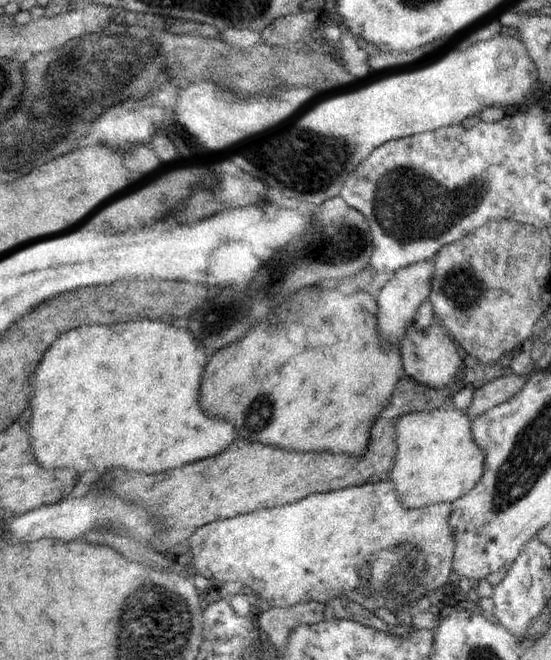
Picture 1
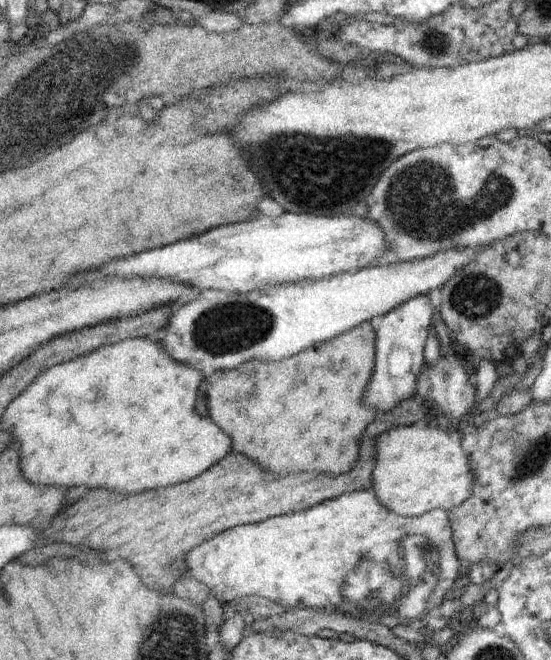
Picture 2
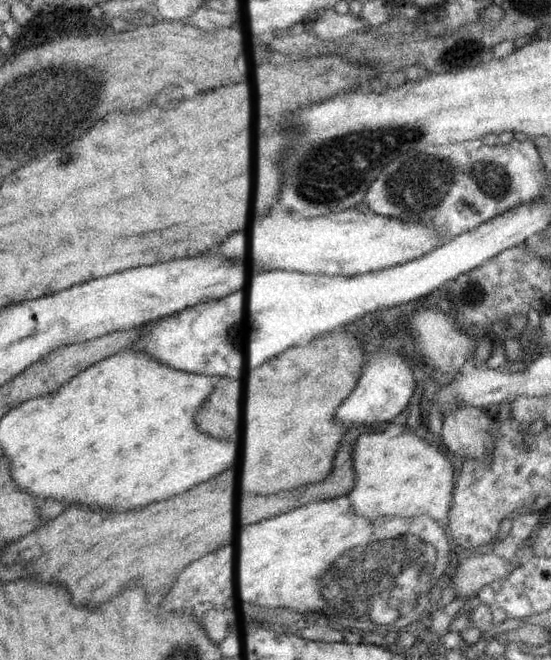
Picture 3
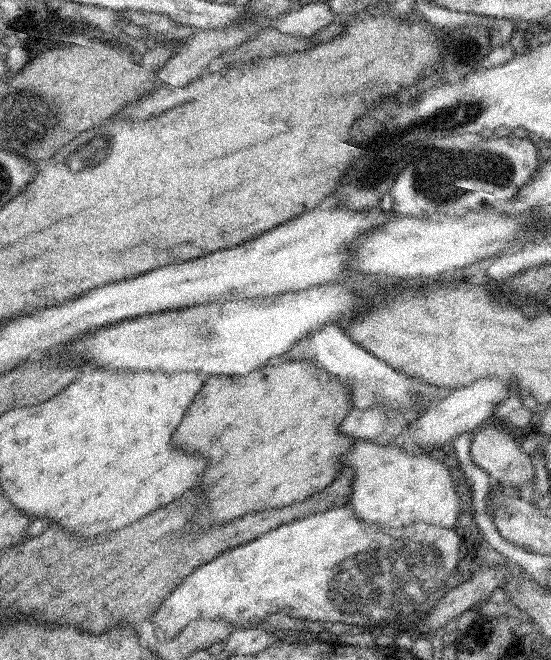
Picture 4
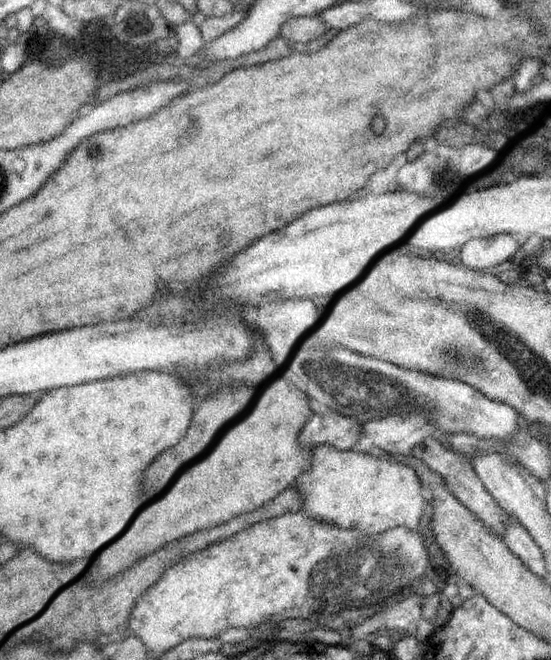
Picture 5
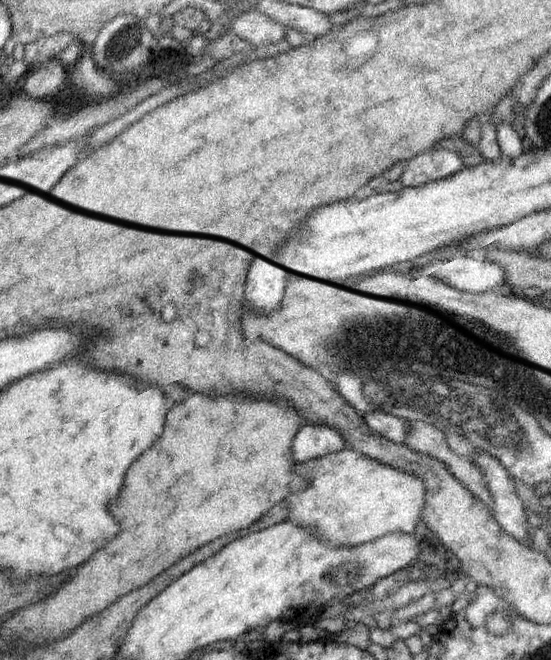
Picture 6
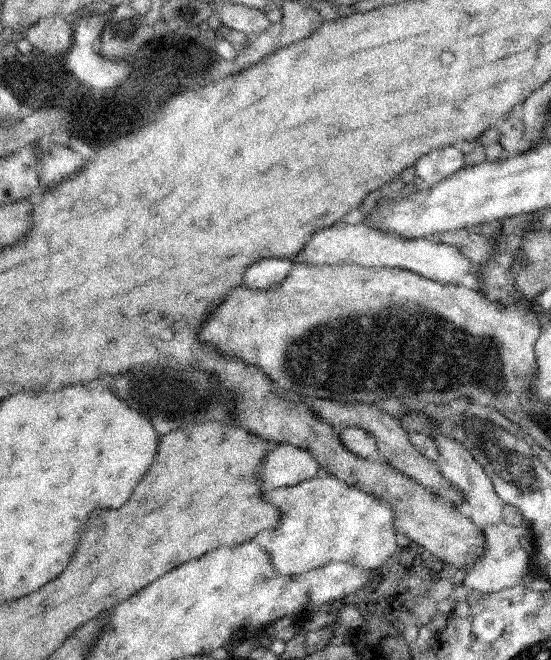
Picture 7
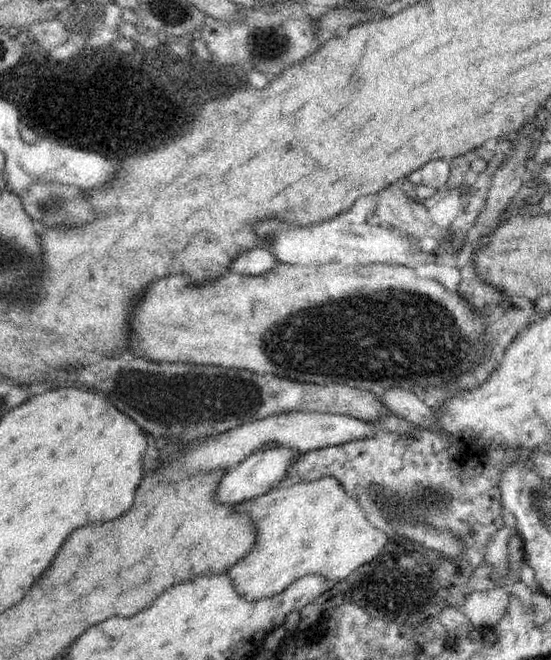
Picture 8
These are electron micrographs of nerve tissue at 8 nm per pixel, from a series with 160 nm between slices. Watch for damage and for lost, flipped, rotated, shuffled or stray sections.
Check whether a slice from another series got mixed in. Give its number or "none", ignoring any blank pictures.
none

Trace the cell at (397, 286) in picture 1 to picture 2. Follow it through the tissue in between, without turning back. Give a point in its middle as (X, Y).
(401, 335)

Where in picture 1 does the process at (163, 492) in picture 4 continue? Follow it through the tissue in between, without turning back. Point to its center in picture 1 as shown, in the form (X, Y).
(129, 398)

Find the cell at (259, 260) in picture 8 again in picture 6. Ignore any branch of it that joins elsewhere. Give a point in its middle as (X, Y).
(265, 286)

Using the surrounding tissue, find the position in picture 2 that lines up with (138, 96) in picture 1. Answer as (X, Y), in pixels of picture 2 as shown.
(136, 87)

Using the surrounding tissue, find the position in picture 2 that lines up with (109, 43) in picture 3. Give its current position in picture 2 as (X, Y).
(99, 43)

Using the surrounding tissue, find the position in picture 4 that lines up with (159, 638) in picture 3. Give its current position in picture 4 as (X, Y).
(159, 641)

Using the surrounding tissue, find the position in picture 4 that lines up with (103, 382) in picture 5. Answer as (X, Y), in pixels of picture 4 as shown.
(107, 378)

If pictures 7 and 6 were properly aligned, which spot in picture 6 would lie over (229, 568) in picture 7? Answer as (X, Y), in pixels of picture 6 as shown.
(238, 560)

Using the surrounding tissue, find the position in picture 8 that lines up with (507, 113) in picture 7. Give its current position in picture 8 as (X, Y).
(494, 123)

